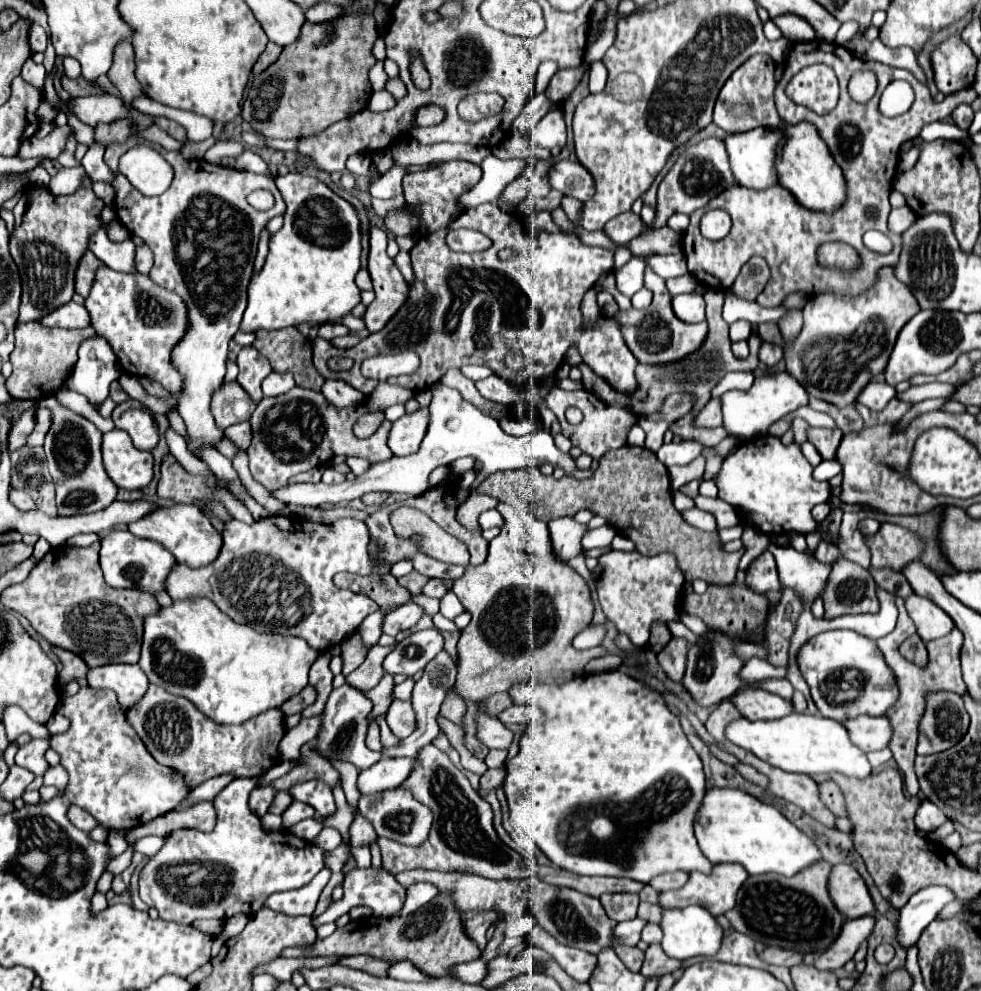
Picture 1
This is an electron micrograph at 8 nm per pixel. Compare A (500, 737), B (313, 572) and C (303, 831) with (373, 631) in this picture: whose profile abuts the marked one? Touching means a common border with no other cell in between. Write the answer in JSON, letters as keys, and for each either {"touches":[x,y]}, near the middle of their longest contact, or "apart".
{"A":"apart","B":{"touches":[366,616]},"C":"apart"}

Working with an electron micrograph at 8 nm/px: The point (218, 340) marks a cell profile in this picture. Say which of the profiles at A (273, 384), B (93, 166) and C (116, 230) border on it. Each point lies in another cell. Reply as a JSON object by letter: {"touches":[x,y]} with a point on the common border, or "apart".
{"A":"apart","B":{"touches":[107,166]},"C":{"touches":[124,226]}}

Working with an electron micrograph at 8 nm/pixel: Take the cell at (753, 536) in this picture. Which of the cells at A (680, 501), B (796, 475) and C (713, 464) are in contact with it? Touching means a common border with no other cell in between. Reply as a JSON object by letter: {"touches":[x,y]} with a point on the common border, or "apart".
{"A":"apart","B":{"touches":[758,530]},"C":"apart"}

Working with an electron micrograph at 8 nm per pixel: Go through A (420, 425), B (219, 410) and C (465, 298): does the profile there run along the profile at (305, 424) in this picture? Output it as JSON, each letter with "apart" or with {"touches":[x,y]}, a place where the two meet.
{"A":{"touches":[387,441]},"B":{"touches":[253,412]},"C":{"touches":[400,385]}}

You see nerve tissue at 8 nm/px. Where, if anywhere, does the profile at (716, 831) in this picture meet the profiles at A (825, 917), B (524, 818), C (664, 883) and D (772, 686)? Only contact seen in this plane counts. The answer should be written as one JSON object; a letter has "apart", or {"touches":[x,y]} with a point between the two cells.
{"A":{"touches":[784,875]},"B":{"touches":[694,831]},"C":"apart","D":"apart"}

